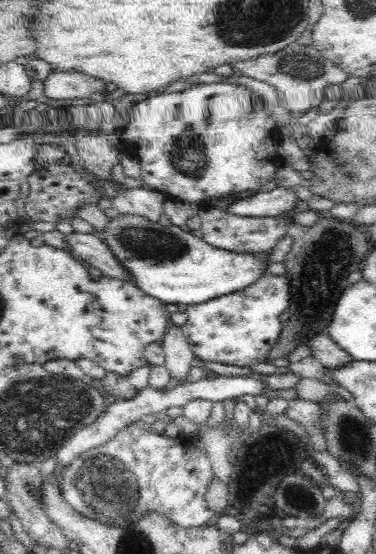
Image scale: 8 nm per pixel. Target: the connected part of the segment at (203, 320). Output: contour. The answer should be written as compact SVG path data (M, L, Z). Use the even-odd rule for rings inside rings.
M267 273L241 291L202 304L188 305L185 310L186 324L181 327L196 360L251 367L269 360L270 350L278 343L283 330L278 316L288 308L289 302L288 275Z

